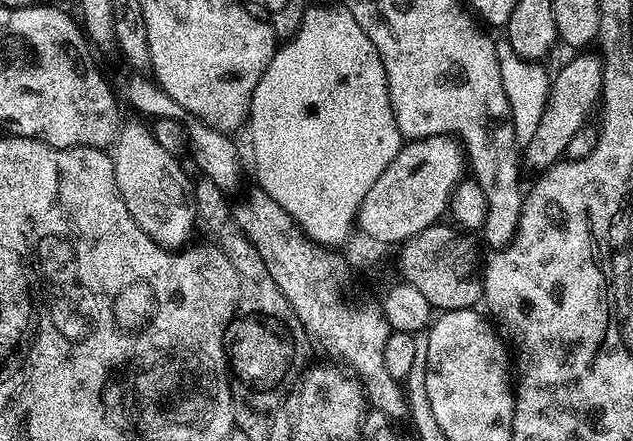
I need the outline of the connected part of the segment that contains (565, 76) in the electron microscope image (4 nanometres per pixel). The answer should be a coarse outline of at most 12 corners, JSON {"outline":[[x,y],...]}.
{"outline":[[582,51],[550,82],[524,161],[545,171],[602,100],[602,62]]}

